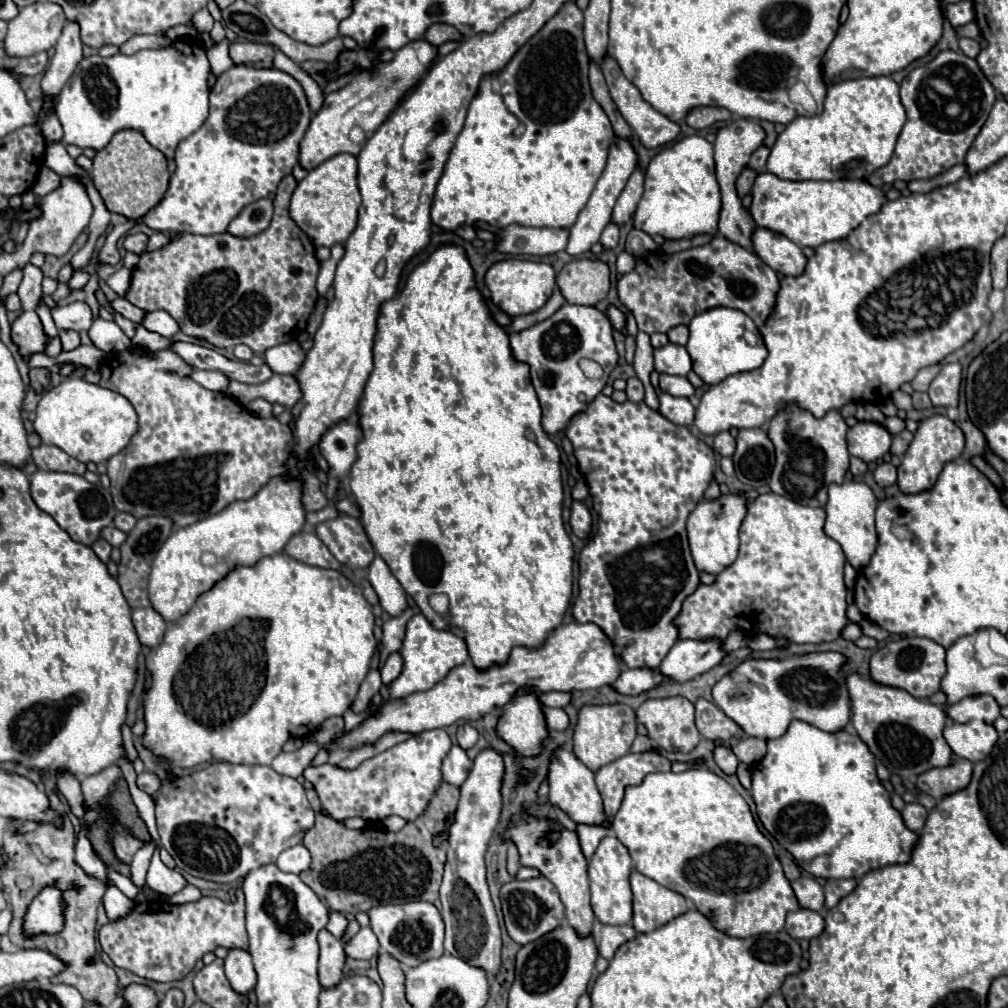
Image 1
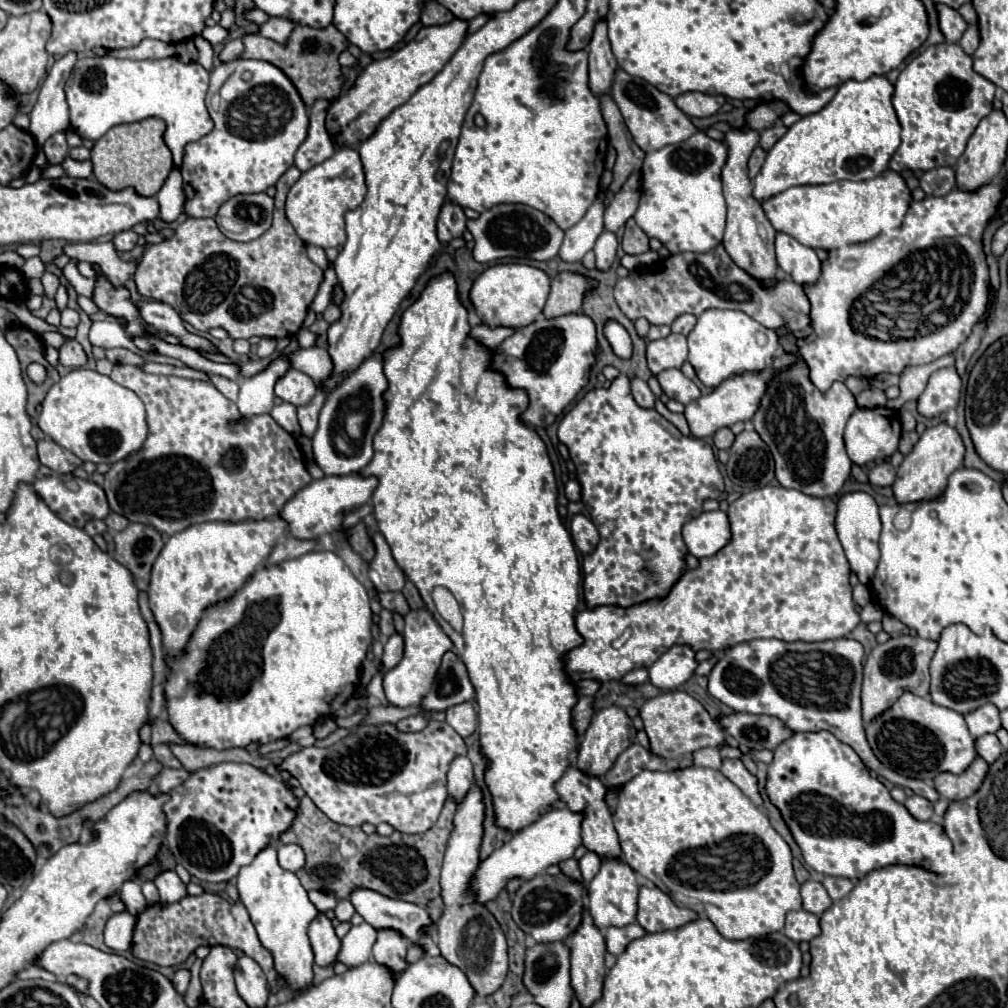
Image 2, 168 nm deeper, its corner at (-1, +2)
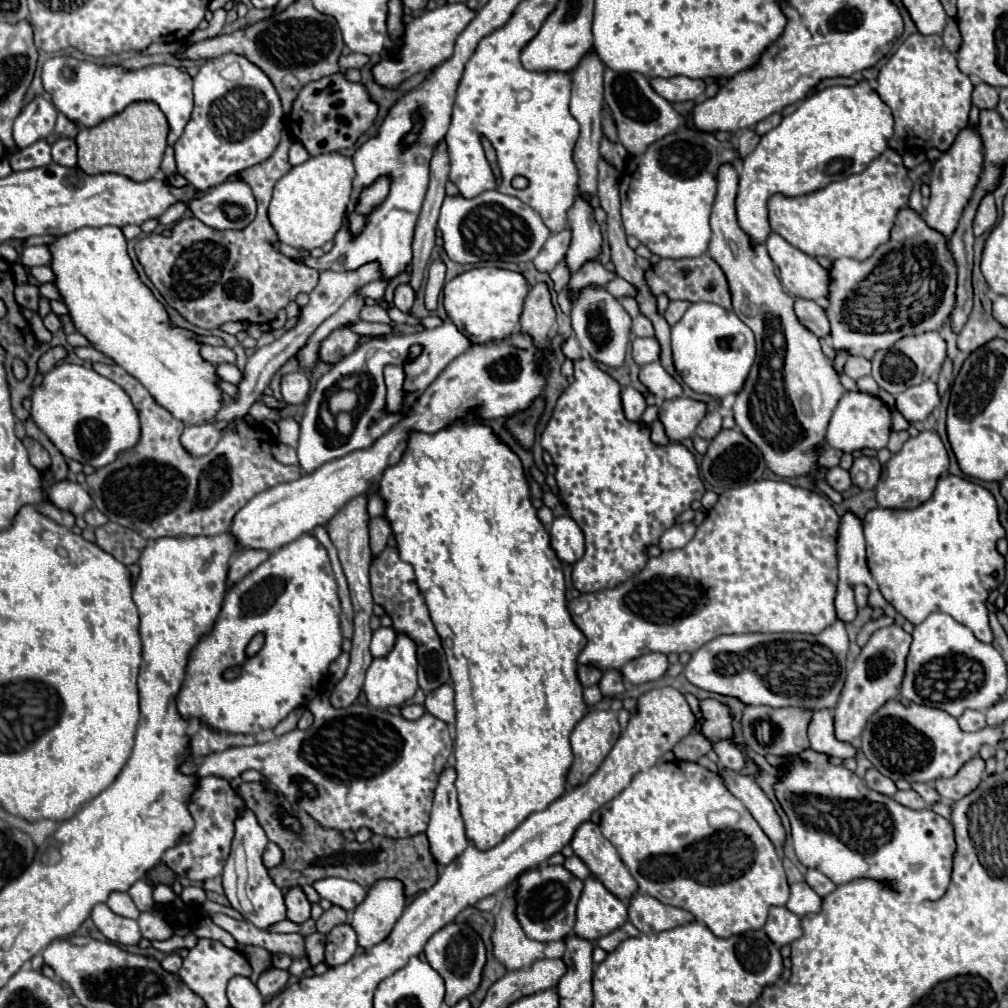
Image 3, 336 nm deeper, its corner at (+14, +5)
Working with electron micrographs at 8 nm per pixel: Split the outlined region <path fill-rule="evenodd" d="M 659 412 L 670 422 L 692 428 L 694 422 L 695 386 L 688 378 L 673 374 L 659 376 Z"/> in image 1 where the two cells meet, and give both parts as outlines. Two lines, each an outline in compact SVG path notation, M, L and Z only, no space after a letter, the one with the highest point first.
M660 374L659 376L660 392L677 396L677 398L689 398L694 400L695 386L690 384L688 378L673 374Z
M658 392L659 412L670 422L692 428L695 404L689 398L677 398L670 394Z

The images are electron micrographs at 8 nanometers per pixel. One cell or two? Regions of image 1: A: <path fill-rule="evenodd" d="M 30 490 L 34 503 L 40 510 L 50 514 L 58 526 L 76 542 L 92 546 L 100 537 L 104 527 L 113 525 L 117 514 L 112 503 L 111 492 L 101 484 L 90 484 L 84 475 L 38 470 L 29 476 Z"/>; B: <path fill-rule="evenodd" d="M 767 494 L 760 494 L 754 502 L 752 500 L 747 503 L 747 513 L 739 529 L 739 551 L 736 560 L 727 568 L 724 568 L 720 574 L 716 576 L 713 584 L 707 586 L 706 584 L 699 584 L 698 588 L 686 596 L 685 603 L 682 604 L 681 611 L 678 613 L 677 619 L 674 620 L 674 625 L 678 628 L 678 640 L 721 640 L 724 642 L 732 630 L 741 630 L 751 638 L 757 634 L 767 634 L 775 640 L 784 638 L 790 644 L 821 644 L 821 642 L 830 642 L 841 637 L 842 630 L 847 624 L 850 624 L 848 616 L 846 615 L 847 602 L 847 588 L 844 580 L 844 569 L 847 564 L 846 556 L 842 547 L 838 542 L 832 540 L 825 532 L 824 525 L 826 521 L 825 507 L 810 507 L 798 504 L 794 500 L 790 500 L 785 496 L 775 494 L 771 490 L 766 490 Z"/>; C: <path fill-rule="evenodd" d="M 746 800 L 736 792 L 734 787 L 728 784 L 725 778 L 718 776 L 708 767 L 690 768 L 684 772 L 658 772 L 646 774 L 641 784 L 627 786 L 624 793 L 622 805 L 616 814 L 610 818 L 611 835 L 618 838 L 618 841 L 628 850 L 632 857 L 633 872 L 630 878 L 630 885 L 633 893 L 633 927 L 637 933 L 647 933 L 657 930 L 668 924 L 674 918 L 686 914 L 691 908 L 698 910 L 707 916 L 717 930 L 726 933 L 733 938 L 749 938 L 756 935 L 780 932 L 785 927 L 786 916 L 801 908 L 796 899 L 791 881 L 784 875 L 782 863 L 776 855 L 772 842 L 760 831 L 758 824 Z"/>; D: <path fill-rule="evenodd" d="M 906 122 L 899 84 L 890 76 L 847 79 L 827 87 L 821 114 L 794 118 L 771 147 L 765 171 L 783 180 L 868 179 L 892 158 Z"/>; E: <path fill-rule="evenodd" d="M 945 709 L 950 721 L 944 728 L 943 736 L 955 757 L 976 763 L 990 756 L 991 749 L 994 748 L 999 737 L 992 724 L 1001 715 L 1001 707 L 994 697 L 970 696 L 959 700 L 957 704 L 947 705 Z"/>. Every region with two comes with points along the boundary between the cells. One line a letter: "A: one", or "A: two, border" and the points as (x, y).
A: one
B: one
C: two, border (633, 869), (635, 868), (644, 875), (676, 891), (691, 906)
D: one
E: two, border (950, 720), (964, 723), (970, 719), (979, 719), (991, 725)

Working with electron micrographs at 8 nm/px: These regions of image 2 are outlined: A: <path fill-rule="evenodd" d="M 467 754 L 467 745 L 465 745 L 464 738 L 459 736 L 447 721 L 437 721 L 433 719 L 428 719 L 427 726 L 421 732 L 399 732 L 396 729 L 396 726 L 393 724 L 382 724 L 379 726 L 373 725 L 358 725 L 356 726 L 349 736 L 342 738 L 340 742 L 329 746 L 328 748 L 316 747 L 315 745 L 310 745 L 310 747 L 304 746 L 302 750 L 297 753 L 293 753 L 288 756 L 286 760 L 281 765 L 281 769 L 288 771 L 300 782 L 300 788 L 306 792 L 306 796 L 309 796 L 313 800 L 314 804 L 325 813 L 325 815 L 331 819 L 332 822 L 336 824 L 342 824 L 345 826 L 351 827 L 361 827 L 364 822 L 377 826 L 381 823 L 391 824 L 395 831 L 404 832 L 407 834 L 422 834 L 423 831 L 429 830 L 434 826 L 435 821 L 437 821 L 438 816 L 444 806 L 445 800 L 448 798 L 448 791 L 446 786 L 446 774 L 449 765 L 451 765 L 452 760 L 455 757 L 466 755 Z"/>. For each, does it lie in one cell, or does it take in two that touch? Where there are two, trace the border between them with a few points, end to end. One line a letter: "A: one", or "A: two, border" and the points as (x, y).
A: one

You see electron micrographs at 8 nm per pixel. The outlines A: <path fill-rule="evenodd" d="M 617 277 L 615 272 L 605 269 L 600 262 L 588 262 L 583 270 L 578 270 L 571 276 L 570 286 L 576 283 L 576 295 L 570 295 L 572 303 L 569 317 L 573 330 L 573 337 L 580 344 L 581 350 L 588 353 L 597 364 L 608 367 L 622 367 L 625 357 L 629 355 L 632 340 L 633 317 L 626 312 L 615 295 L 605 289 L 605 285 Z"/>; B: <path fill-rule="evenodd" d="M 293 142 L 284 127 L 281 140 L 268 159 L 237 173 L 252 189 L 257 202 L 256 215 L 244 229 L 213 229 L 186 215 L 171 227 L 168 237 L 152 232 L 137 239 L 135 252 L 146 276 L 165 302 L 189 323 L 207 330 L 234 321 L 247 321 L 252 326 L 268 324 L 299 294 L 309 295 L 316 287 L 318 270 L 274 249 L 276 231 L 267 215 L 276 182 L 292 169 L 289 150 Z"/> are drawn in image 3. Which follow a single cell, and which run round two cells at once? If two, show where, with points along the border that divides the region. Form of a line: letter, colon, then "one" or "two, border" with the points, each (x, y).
A: two, border (604, 287), (597, 283), (587, 283), (576, 289)
B: one

